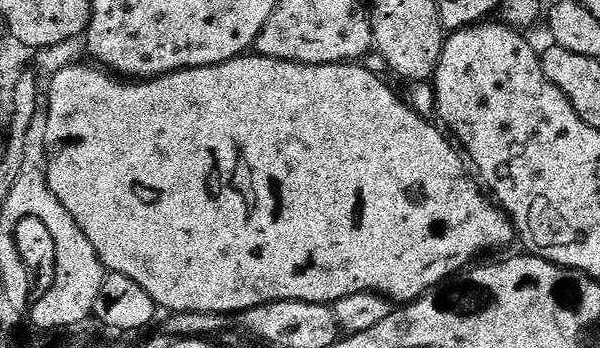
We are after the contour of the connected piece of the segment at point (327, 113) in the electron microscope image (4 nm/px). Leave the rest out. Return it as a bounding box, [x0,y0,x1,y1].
[42,56,517,315]

